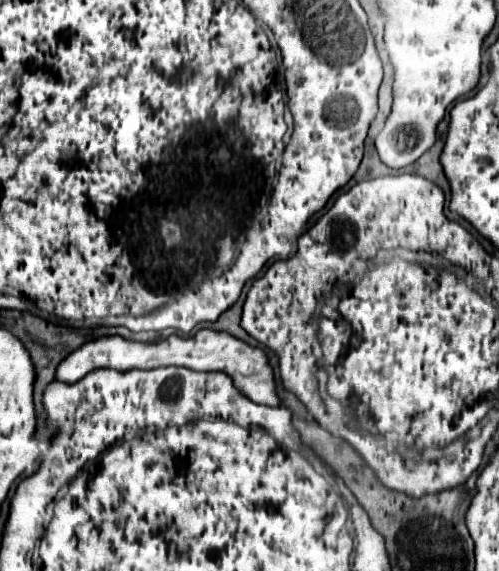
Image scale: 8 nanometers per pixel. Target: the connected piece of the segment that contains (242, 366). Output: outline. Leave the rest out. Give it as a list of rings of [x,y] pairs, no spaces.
[[[203,328],[189,338],[181,338],[173,334],[161,342],[131,342],[121,336],[101,336],[73,350],[69,358],[63,358],[63,362],[59,362],[57,378],[61,382],[73,384],[97,368],[113,368],[113,370],[125,372],[133,368],[151,370],[157,366],[185,366],[191,370],[205,370],[205,372],[221,370],[221,372],[227,372],[233,378],[235,386],[241,390],[241,394],[245,394],[253,402],[265,404],[265,406],[283,404],[277,396],[277,384],[273,378],[269,356],[261,348],[249,346],[229,332],[217,332],[211,328]]]

